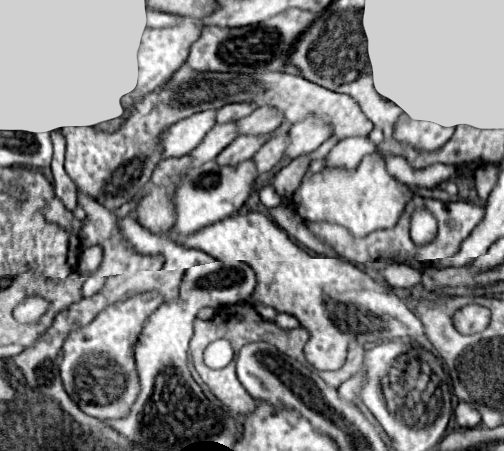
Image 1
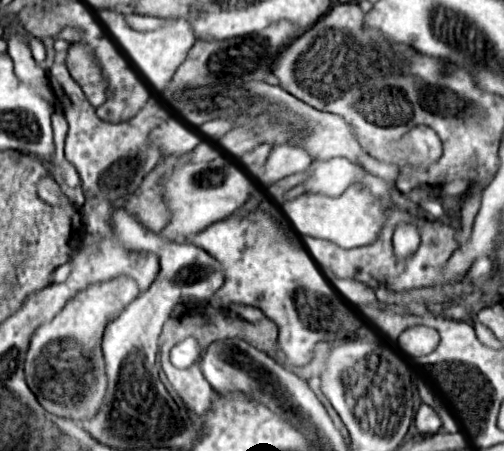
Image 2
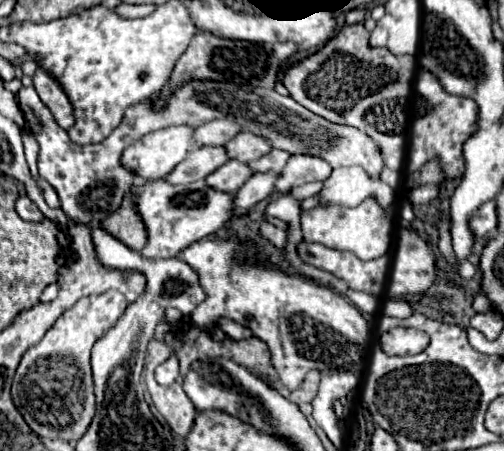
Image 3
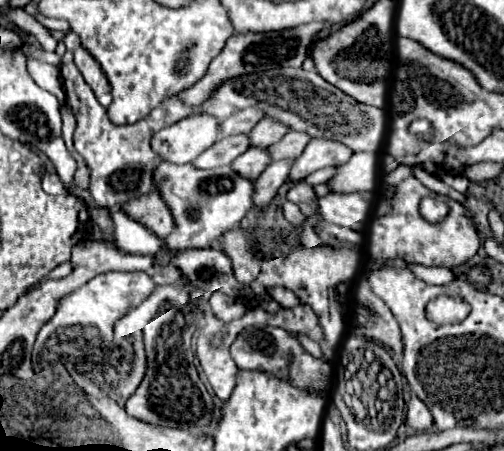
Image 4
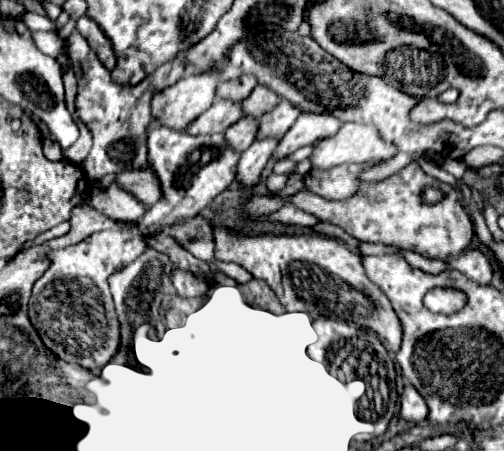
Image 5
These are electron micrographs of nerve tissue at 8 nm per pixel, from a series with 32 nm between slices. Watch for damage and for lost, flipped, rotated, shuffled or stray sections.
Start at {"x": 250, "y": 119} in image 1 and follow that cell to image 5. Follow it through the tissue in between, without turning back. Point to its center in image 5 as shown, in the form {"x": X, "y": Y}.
{"x": 260, "y": 101}

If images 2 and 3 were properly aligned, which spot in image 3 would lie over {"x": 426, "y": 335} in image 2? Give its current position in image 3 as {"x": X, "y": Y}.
{"x": 414, "y": 337}

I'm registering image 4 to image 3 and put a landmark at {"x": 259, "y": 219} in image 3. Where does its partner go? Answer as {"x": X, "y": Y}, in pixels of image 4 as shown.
{"x": 283, "y": 204}

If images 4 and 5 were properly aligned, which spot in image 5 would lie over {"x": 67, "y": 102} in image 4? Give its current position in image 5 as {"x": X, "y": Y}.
{"x": 69, "y": 68}

